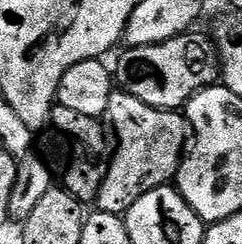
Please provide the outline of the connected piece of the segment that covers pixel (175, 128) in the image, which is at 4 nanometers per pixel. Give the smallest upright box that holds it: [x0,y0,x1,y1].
[96,88,191,216]

